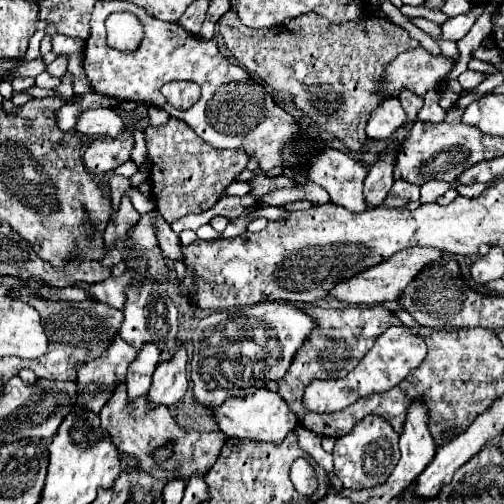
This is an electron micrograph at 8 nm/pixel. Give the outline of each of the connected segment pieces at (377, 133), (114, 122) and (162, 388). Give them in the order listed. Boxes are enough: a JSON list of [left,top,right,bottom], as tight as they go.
[[366,97,406,139],[76,109,126,137],[148,343,188,407]]

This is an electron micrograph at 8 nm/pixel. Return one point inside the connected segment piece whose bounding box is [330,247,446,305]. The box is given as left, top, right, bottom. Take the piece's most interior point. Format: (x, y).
(386, 281)

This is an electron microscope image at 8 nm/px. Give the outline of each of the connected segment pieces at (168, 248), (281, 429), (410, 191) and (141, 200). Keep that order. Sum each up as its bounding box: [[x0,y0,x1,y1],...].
[[154,219,184,263],[212,387,298,443],[382,181,420,209],[124,187,156,213]]

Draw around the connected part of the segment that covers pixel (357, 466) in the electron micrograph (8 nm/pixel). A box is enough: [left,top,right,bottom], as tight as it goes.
[334,415,398,489]

